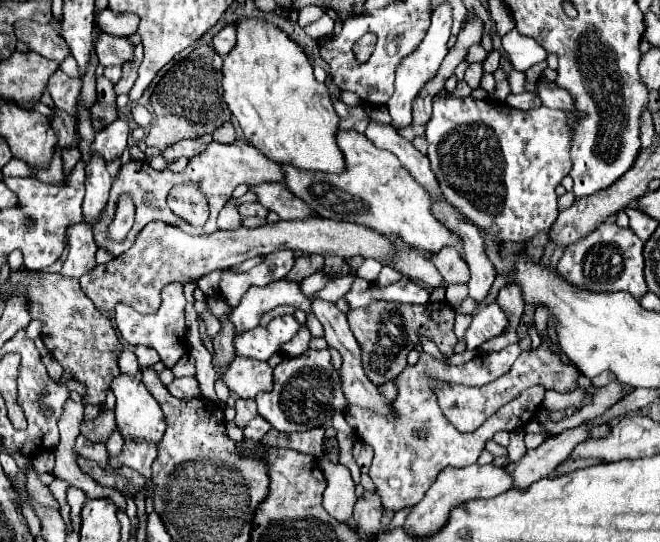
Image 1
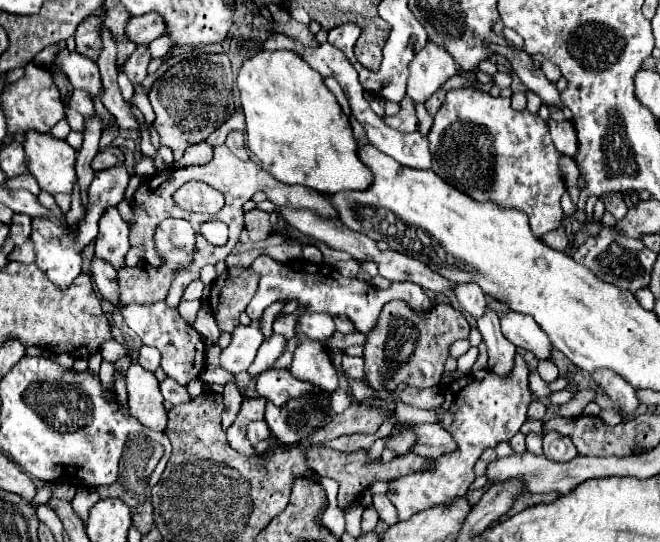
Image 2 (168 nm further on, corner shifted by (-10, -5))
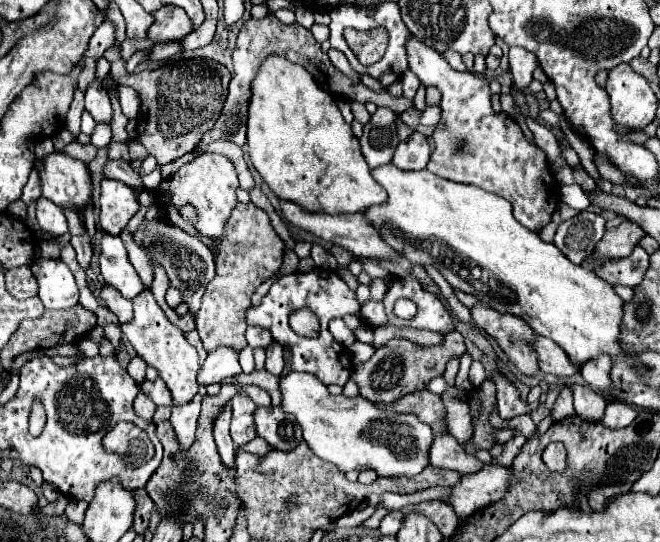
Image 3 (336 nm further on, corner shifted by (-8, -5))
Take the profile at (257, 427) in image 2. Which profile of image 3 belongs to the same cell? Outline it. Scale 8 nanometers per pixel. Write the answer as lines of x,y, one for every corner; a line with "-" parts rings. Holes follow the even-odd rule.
244,414
244,416
232,418
230,436
232,436
236,446
242,446
242,444
250,442
256,436
254,434
254,418
252,418
252,414

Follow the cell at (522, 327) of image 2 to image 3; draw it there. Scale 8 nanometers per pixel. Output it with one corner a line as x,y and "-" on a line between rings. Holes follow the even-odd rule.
538,336
534,350
538,354
538,366
546,374
554,374
558,378
570,378
576,372
580,372
580,366
574,364
556,342
552,342
544,336

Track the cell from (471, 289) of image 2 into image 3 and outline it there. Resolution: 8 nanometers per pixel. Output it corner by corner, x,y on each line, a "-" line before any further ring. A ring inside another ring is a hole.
474,306
472,318
476,326
484,330
484,334
498,342
498,346
504,350
504,354
520,374
524,376
538,374
538,356
532,348
532,344
536,342
536,334
520,316
514,314
502,316
496,310

